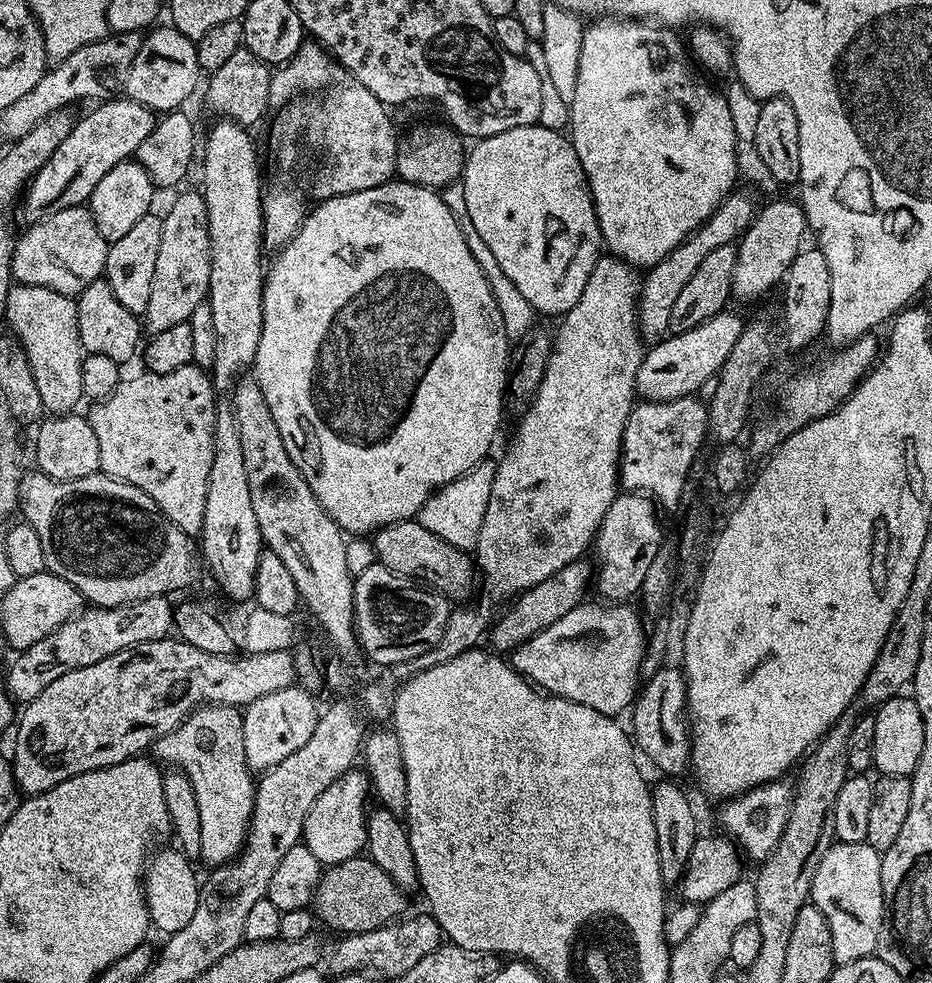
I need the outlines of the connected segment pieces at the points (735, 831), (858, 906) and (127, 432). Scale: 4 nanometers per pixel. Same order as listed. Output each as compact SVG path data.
M783 779L774 780L771 784L757 784L749 792L742 792L723 801L720 808L720 824L725 837L731 838L736 847L746 857L763 862L769 854L778 846L786 830L786 822L790 818L792 798L794 795L793 785L784 784Z
M836 842L826 850L814 870L810 900L822 910L830 926L832 959L837 965L858 962L876 951L885 910L881 859L881 853L875 852L867 842Z
M195 363L182 366L178 370L174 370L170 374L163 376L162 374L154 374L145 371L144 376L136 376L133 380L125 379L114 390L114 394L107 396L105 400L93 403L91 405L92 413L87 413L86 419L92 423L94 430L94 438L98 438L98 458L100 459L100 471L113 476L116 480L126 482L130 486L138 486L138 490L142 490L156 503L161 514L181 532L193 538L199 537L200 532L204 528L204 519L206 518L206 486L210 478L210 466L214 458L214 422L216 421L216 406L218 403L218 393L212 386L212 382L207 371L204 372L200 368L196 368Z

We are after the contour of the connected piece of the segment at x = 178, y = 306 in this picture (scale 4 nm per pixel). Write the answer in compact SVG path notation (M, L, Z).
M199 191L184 192L162 216L162 242L158 242L158 262L154 262L154 286L150 286L150 302L142 317L149 333L170 330L170 326L193 319L196 307L208 299L211 261L208 207Z

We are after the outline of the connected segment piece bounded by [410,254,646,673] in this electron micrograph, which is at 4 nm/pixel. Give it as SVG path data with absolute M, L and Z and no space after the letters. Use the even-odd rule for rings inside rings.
M601 255L594 270L590 270L590 278L586 278L582 298L578 298L578 302L574 302L574 306L559 321L560 329L556 336L554 332L548 364L530 400L532 405L525 410L504 457L496 464L486 518L482 518L482 530L478 530L474 564L477 569L485 568L492 572L493 585L482 585L476 604L468 604L457 612L455 609L449 615L446 630L435 648L411 660L413 673L430 670L430 666L442 666L442 662L458 658L475 645L472 643L480 635L485 635L493 619L492 607L504 600L503 594L496 588L516 584L516 592L524 593L562 570L568 563L581 559L585 555L584 550L593 545L600 523L618 495L624 427L634 407L632 396L636 392L636 375L646 351L638 323L641 283L641 273L633 265L618 256Z

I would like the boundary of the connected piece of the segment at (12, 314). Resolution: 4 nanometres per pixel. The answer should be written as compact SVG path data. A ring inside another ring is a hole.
M13 283L8 290L6 302L2 305L2 312L8 319L11 335L20 340L26 350L26 358L30 358L30 370L34 370L34 382L38 382L38 395L42 398L42 406L48 414L68 414L73 411L76 403L81 403L82 390L82 362L86 355L80 335L78 334L78 310L73 297L55 292L42 286Z

